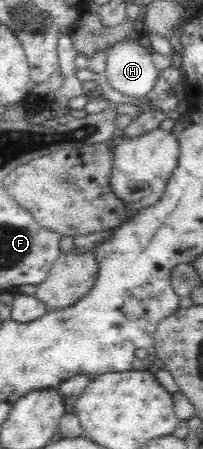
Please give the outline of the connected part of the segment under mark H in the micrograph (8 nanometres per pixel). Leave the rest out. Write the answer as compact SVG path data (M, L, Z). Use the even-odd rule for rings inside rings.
M134 36L113 43L104 52L107 83L126 96L146 97L160 73L151 54Z

